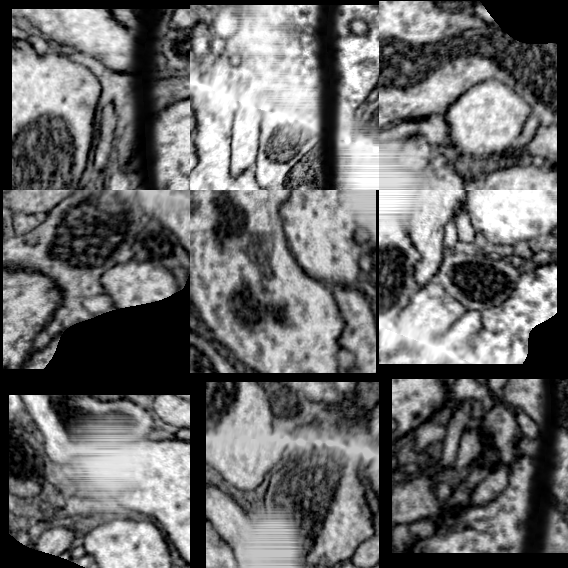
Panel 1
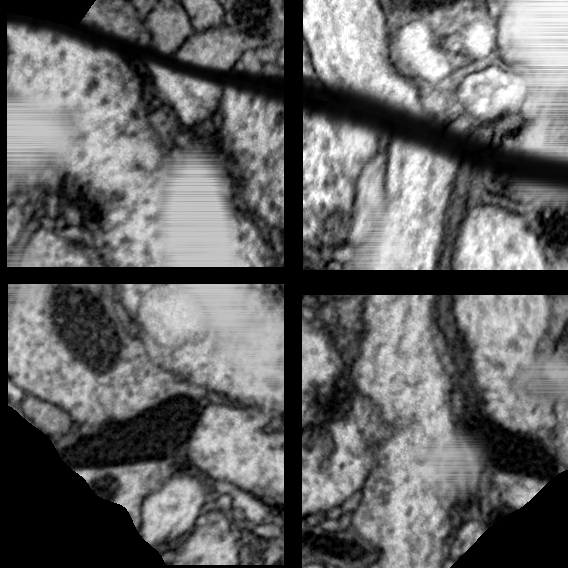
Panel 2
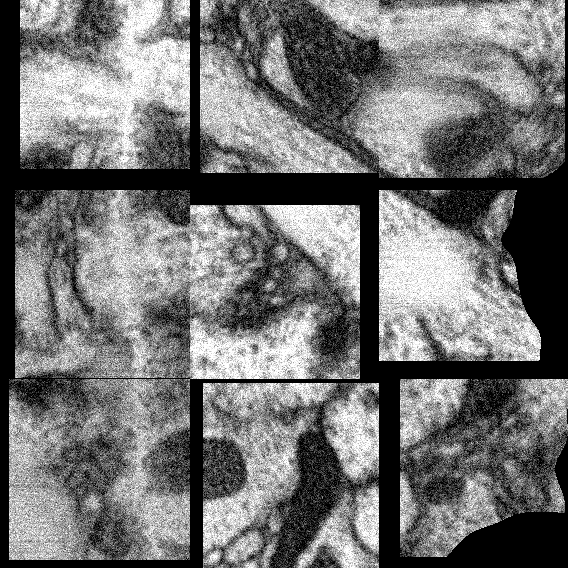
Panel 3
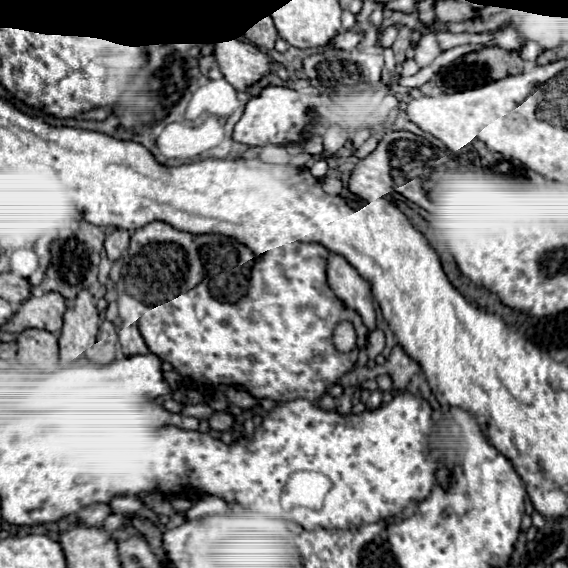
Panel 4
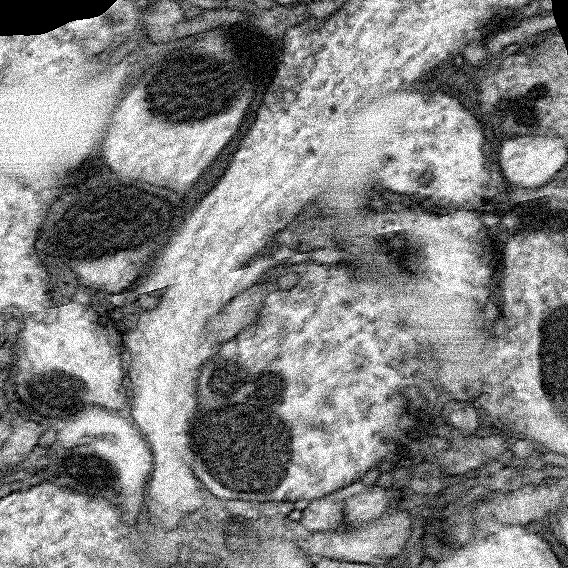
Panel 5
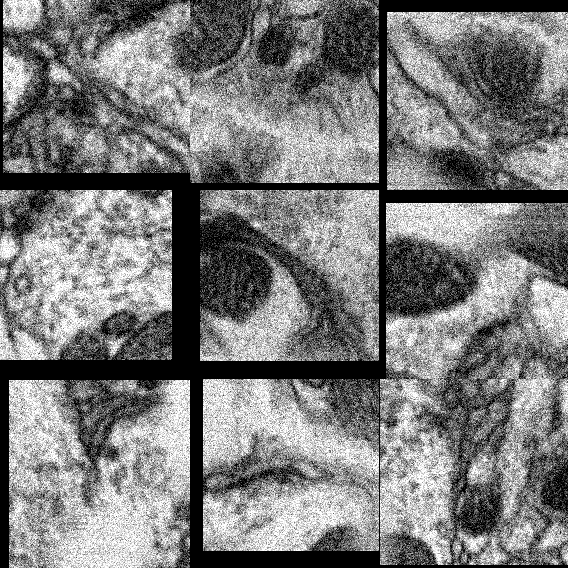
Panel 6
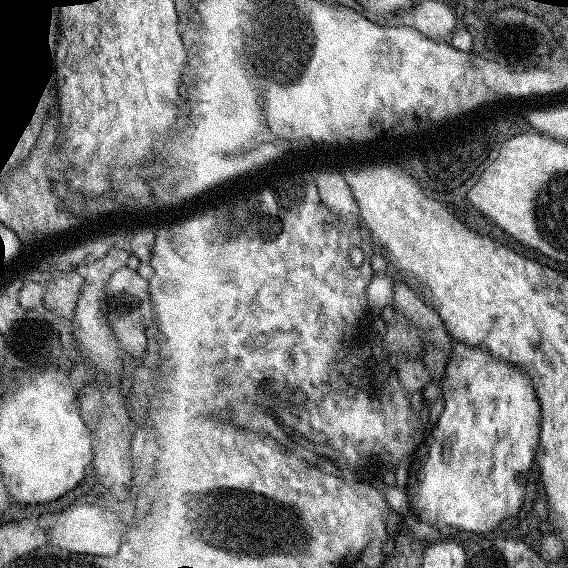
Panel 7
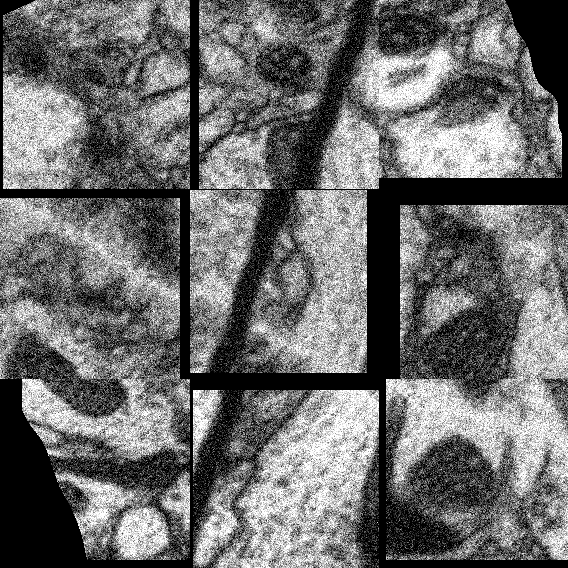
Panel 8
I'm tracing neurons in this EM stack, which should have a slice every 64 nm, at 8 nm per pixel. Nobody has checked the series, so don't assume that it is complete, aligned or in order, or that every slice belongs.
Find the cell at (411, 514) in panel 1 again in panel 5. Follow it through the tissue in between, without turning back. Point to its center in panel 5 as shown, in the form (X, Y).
(316, 231)

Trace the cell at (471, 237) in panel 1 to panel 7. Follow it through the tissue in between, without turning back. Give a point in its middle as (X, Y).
(81, 375)

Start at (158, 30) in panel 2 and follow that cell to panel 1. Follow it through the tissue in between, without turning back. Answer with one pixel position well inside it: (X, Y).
(430, 311)

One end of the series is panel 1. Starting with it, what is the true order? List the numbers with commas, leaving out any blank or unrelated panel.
1, 6, 7, 5, 8, 3, 4, 2

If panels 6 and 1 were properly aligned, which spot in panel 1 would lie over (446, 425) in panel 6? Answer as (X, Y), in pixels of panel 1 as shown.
(371, 33)

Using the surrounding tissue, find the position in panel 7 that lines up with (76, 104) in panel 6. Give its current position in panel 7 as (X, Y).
(378, 465)

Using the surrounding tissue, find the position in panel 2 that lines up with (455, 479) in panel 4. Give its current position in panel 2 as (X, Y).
(310, 433)

